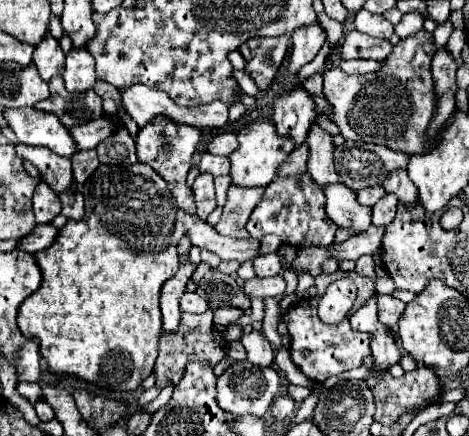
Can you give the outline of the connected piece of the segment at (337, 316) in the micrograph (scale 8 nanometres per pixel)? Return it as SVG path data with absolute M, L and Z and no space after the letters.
M351 279L333 281L329 285L329 289L327 289L327 293L319 301L319 317L321 317L321 321L329 323L329 325L339 323L349 313L349 309L353 307L355 293L357 293L357 289L355 289Z

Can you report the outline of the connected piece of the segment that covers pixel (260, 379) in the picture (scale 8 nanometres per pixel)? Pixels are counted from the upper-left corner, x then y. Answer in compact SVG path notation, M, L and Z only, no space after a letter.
M233 361L231 367L227 367L221 377L217 377L217 403L231 415L263 417L279 391L279 381L279 373L271 367L255 367L251 361Z

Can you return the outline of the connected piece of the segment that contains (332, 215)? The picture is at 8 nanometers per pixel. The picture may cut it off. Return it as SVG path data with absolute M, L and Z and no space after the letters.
M327 185L323 189L327 197L327 215L331 221L337 223L341 229L351 229L355 235L367 231L371 225L371 207L363 207L357 203L355 191L351 191L347 185Z

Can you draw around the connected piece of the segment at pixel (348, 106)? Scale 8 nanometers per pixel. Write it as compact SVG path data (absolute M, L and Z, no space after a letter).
M419 31L407 39L401 39L393 53L383 61L383 67L371 75L347 75L339 67L329 67L323 71L323 95L333 109L333 121L339 127L341 135L349 141L379 143L393 151L403 151L409 155L425 153L431 145L425 143L425 129L435 113L435 93L431 79L431 55L435 55L431 33Z

